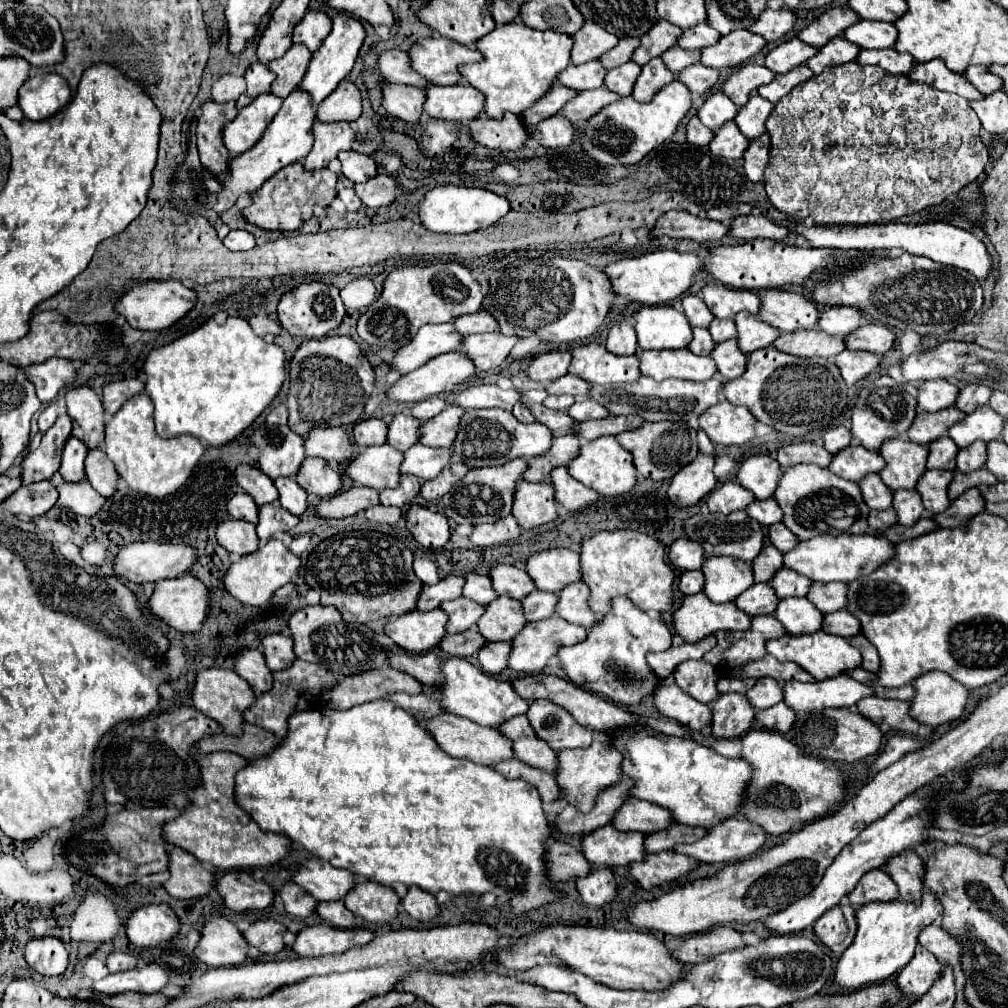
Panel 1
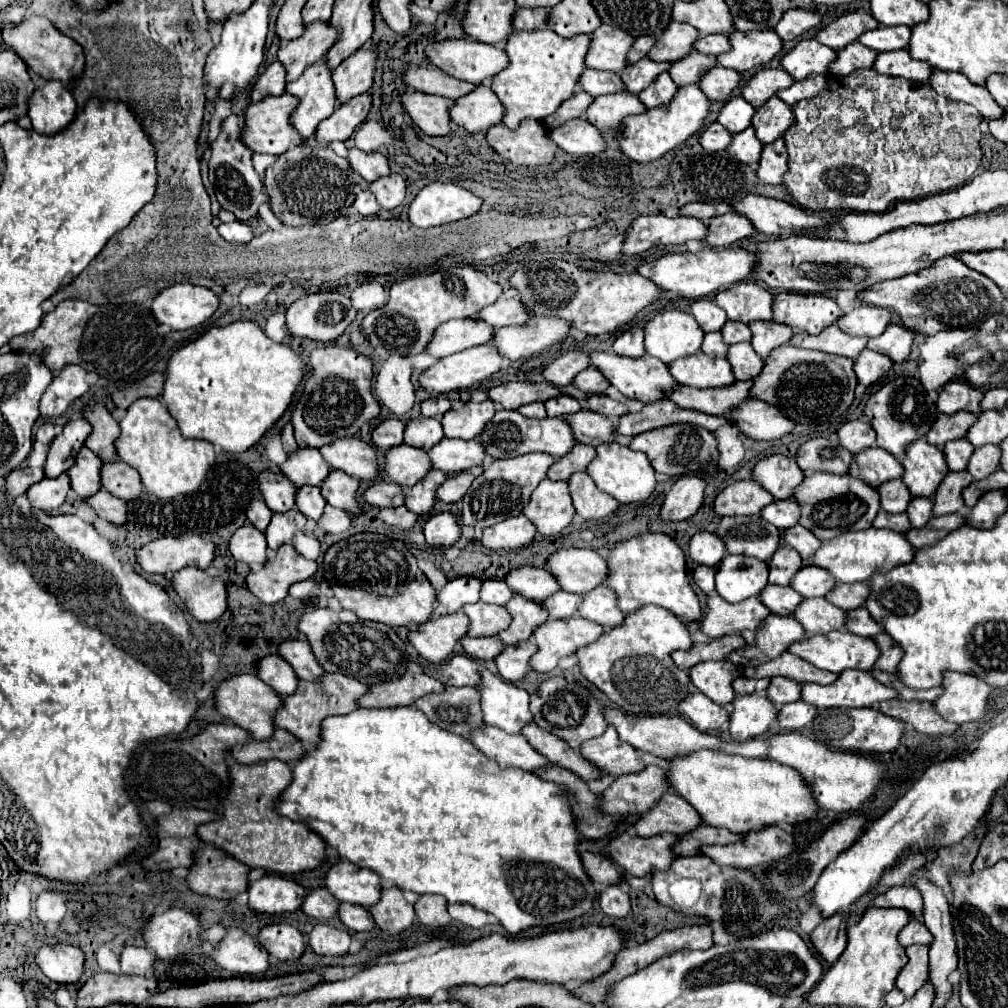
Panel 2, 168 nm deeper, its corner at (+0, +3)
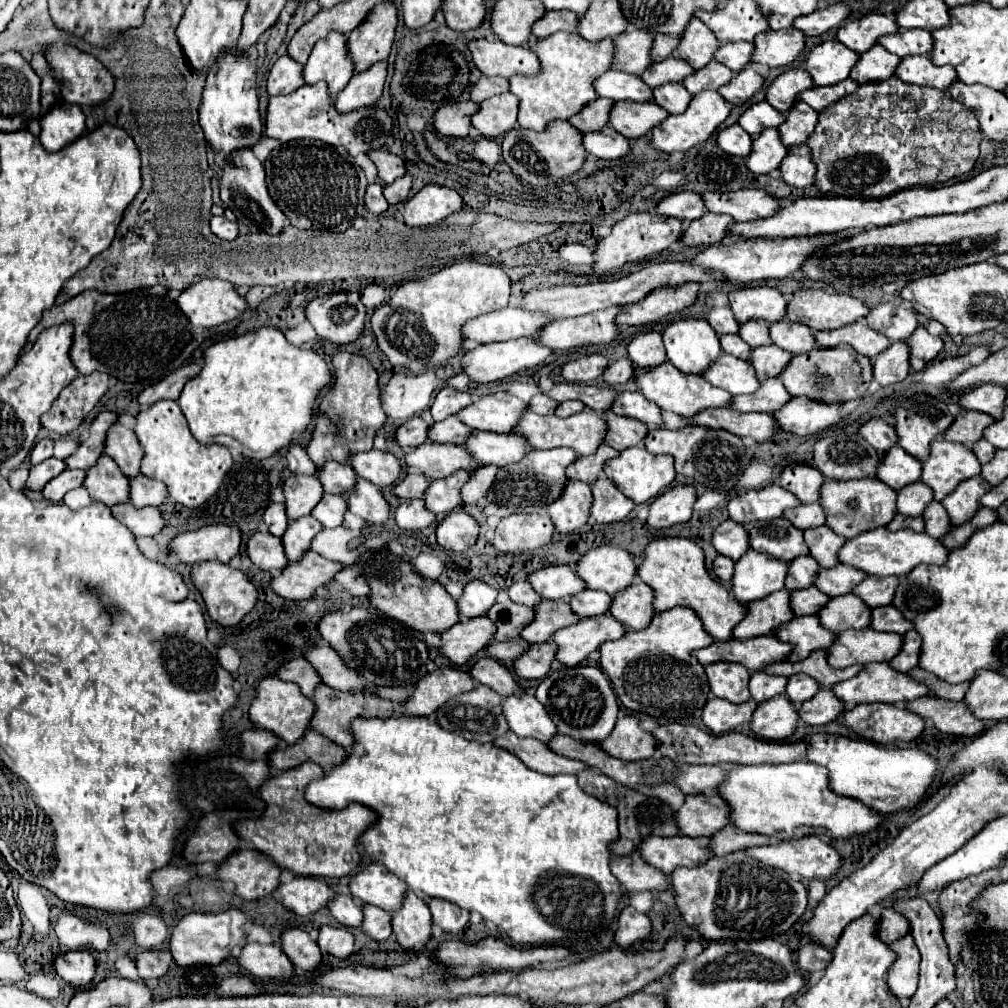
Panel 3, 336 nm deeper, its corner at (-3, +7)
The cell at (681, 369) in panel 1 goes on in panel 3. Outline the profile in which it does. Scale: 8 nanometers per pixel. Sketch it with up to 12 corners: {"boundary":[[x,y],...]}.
{"boundary":[[722,354],[702,378],[730,394],[760,388],[754,366]]}

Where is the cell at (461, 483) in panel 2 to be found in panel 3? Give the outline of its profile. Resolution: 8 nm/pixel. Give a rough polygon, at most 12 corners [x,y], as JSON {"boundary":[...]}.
{"boundary":[[498,466],[478,468],[462,488],[464,504],[486,498]]}

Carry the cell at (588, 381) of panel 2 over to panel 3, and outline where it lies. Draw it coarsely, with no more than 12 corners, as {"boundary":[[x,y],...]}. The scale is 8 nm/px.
{"boundary":[[628,358],[610,364],[602,378],[616,386],[632,380],[634,364]]}

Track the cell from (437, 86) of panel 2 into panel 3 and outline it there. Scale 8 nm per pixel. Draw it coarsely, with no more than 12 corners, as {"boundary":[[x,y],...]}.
{"boundary":[[486,78],[470,86],[470,98],[482,102],[510,90],[508,78]]}

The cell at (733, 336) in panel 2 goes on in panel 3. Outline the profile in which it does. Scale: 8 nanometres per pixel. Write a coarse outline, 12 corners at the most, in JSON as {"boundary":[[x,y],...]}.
{"boundary":[[750,320],[738,334],[752,348],[772,344],[770,324]]}

